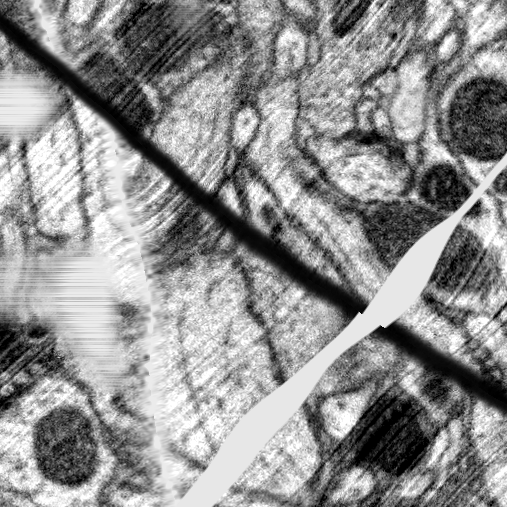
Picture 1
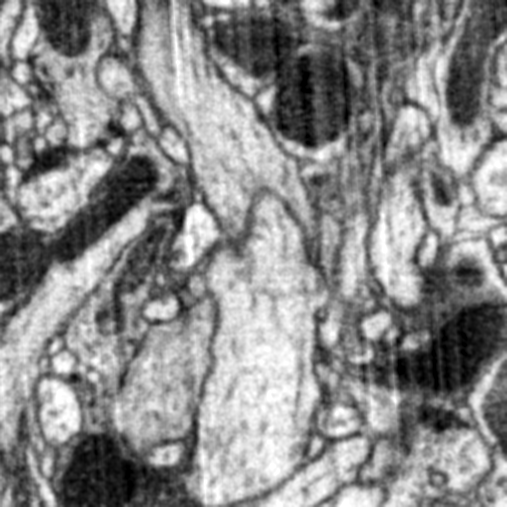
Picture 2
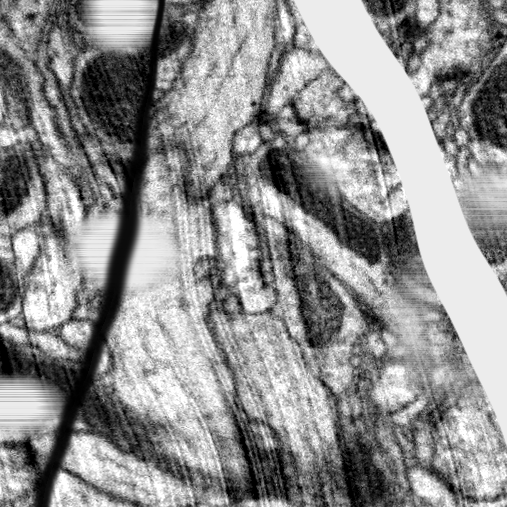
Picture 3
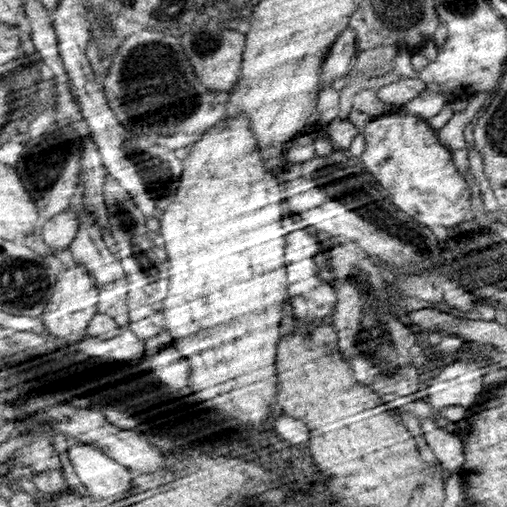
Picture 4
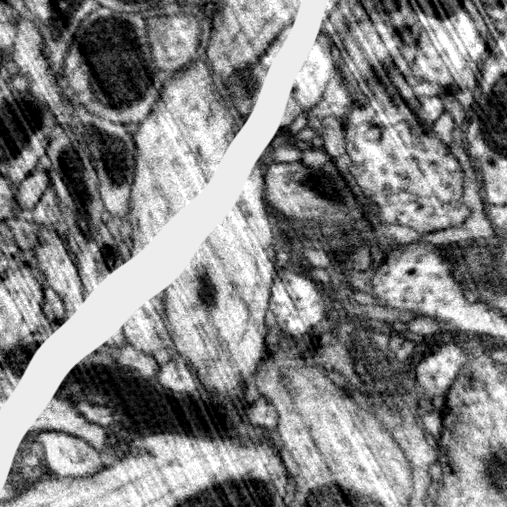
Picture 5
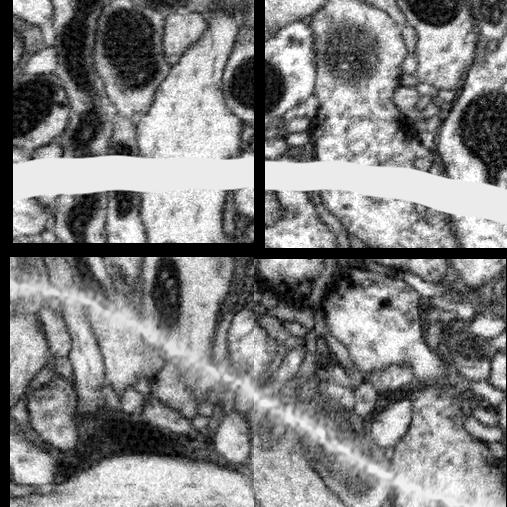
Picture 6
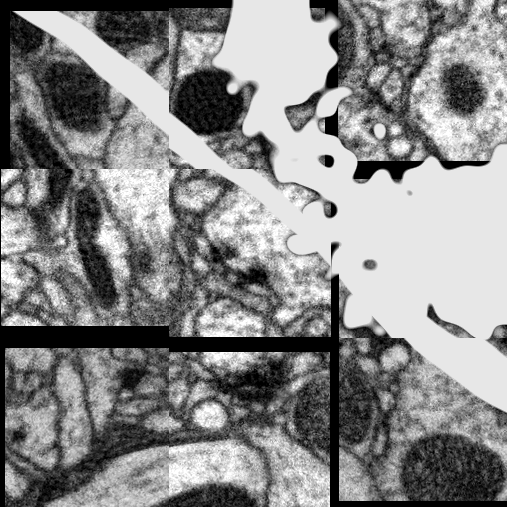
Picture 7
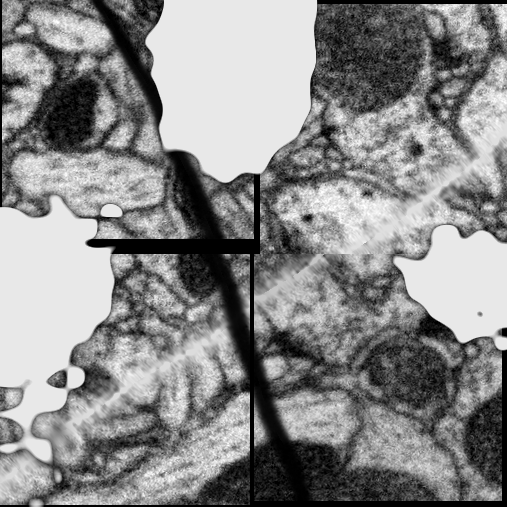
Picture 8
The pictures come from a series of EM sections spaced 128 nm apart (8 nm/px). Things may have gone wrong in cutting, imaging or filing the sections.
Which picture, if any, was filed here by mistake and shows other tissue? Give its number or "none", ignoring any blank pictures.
none

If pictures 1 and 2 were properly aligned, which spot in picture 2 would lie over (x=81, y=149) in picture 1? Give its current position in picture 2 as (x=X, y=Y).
(x=373, y=163)

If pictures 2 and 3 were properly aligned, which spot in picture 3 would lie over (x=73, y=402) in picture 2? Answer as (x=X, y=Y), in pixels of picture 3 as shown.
(x=368, y=386)

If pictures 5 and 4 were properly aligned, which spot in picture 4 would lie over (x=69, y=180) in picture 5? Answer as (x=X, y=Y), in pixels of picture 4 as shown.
(x=111, y=199)

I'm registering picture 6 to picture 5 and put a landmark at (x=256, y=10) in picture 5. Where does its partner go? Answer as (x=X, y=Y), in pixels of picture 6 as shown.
(x=270, y=13)

